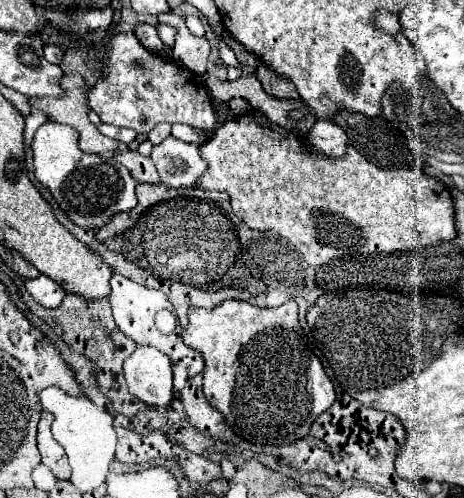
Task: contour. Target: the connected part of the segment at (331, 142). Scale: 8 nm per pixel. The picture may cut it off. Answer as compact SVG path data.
M316 121L314 127L308 131L308 141L326 155L344 155L348 137L336 123Z

